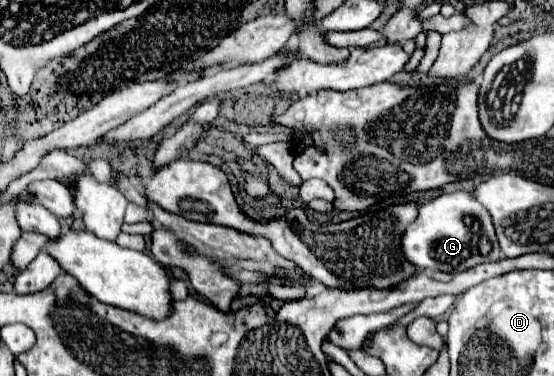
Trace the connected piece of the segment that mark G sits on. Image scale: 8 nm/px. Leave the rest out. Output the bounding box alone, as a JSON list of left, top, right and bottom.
[400,191,502,275]

